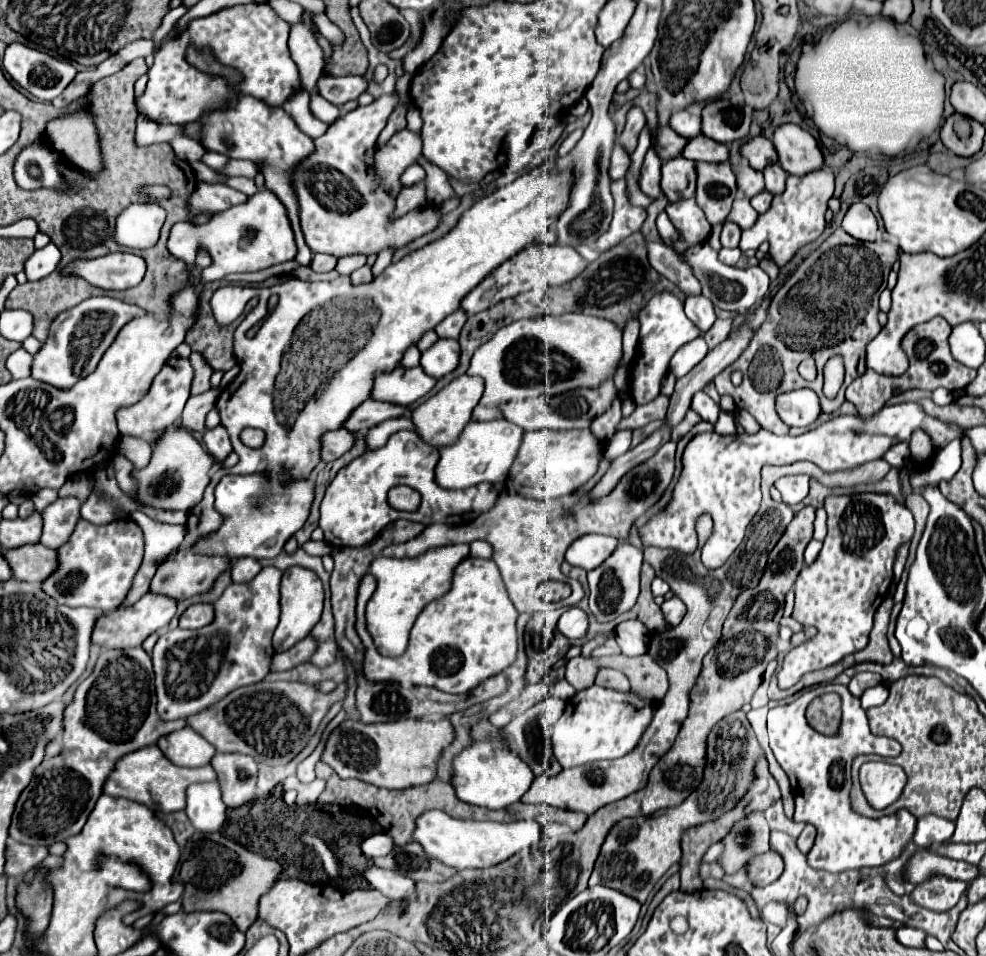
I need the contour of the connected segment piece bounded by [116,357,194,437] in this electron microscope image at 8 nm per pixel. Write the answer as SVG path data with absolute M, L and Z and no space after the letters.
M170 357L164 363L164 367L160 369L160 373L154 377L148 393L138 403L134 403L130 407L120 407L116 411L116 421L118 421L120 433L122 435L134 435L134 437L146 437L146 435L162 431L168 425L172 425L174 421L178 421L182 415L184 403L190 397L192 377L194 377L194 369L190 365L190 359Z

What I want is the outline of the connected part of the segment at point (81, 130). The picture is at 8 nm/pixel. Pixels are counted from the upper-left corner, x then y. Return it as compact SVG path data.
M78 111L78 115L64 115L62 119L54 119L46 129L46 137L50 137L52 147L86 171L98 171L100 165L100 141L90 123L90 113Z

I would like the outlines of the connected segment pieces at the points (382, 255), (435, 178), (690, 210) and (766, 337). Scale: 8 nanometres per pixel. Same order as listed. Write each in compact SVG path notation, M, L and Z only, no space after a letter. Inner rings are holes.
M390 247L378 253L378 259L376 259L374 267L372 267L372 269L374 269L374 275L380 275L380 273L382 273L382 269L386 269L386 267L390 265L390 261L392 261L392 255L394 255L394 251L392 251Z
M420 158L419 164L426 172L426 197L429 203L439 205L447 199L457 198L444 171L425 158Z
M682 199L676 203L668 203L666 213L680 233L680 243L674 245L674 251L684 253L688 247L702 243L710 235L710 223L706 221L702 209L694 203L694 199Z
M836 229L816 251L802 259L798 269L772 297L766 323L758 329L758 335L754 335L750 347L740 355L738 361L734 361L714 379L718 393L732 395L738 409L746 409L760 423L760 427L776 435L788 433L788 427L774 411L774 399L782 391L808 387L818 393L824 413L836 411L844 403L846 387L858 377L858 363L860 357L864 357L866 345L882 329L878 323L878 297L886 289L890 267L898 255L900 249L890 241L862 243L846 235L846 231ZM836 353L844 357L846 379L838 395L828 399L822 393L822 367L826 359ZM810 355L816 359L818 367L818 377L812 383L798 375L800 361ZM778 359L782 365L782 375L778 375ZM734 371L742 373L742 383L738 387L734 387L730 381Z

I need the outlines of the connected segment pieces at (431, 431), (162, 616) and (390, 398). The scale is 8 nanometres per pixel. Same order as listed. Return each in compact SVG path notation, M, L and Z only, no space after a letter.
M464 373L456 379L452 379L436 395L426 399L422 405L418 405L412 411L412 421L418 427L416 429L418 435L434 447L450 445L452 439L458 439L458 431L462 431L462 427L466 427L466 423L470 421L472 409L478 405L480 397L482 397L482 391L484 391L484 381L480 377L472 377L472 375Z
M146 593L138 603L134 603L134 607L126 607L126 611L114 611L114 613L108 613L106 617L102 617L98 621L98 627L94 629L92 643L102 645L106 649L138 647L138 645L144 643L144 639L150 633L160 631L162 627L168 627L168 623L176 615L176 607L178 607L178 601L172 599L172 597L168 597L168 595Z
M398 365L392 371L380 371L374 377L370 399L386 401L394 405L410 405L416 399L424 397L432 387L434 379L422 371L422 367L402 367Z

